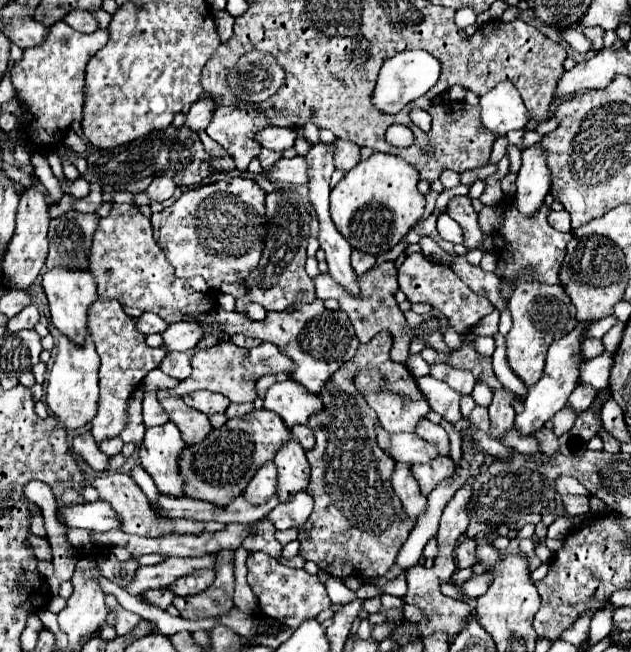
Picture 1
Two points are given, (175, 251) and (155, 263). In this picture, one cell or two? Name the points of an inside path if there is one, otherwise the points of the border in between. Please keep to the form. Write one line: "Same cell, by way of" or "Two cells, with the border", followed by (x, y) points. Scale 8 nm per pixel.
Two cells, with the border (150, 218), (155, 242), (165, 253), (165, 258), (170, 262), (170, 265), (174, 267), (176, 275), (181, 278), (203, 277), (206, 283), (214, 290)

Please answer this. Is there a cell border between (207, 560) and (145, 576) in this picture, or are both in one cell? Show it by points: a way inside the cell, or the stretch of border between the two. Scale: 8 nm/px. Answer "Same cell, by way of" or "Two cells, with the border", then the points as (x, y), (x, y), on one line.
Same cell, by way of (147, 574)

